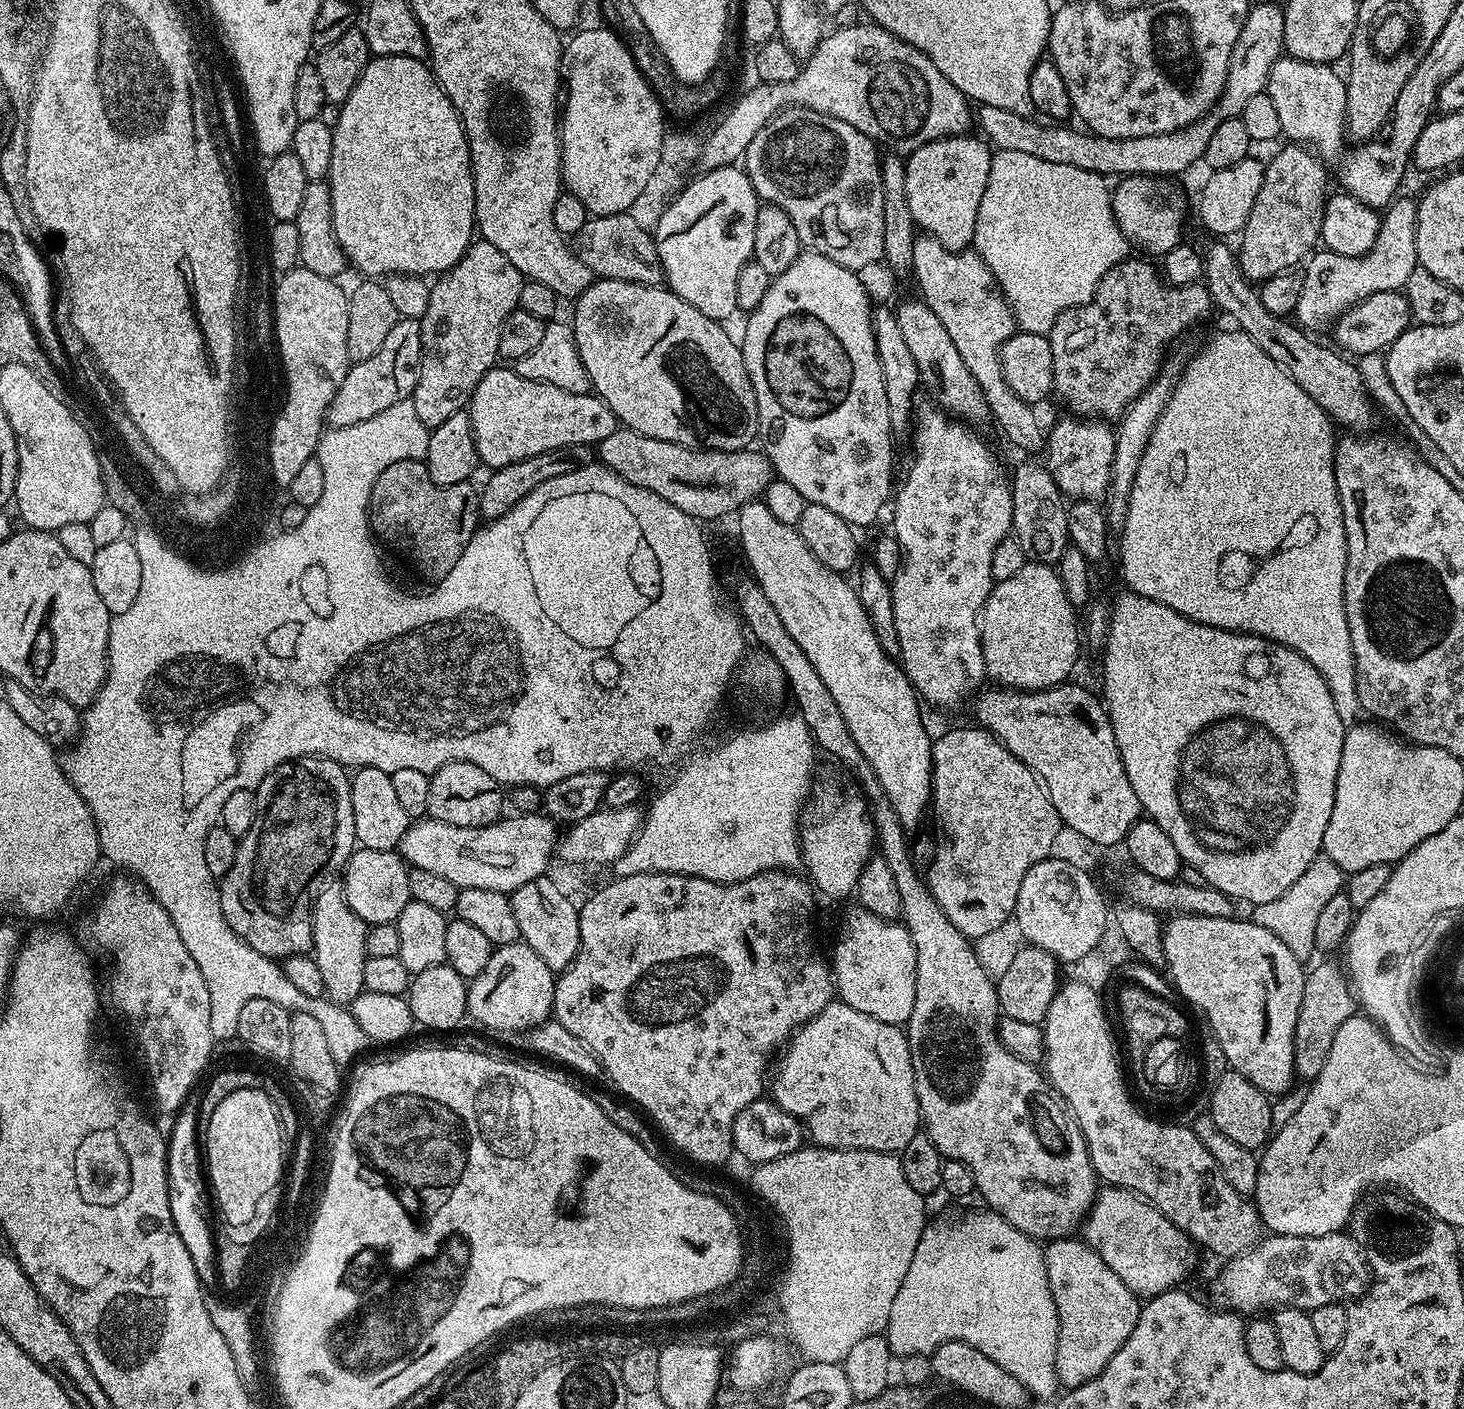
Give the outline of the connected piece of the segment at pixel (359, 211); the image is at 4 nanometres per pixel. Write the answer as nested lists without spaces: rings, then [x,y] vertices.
[[[377,56],[369,59],[358,86],[340,105],[341,117],[332,130],[334,154],[330,160],[330,170],[326,177],[332,190],[332,209],[334,210],[334,234],[342,246],[347,263],[352,264],[368,278],[388,278],[393,274],[405,274],[428,278],[431,272],[443,274],[458,263],[462,254],[474,240],[474,221],[476,219],[476,195],[474,194],[474,176],[472,175],[472,155],[468,149],[468,139],[464,133],[464,124],[460,113],[445,94],[444,87],[436,79],[431,67],[424,60],[415,60],[413,56]]]

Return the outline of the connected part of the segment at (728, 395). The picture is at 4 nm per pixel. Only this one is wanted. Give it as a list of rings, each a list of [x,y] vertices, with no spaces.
[[[593,279],[591,286],[575,301],[574,315],[570,325],[578,354],[582,358],[582,366],[586,366],[586,374],[592,383],[592,392],[604,400],[616,415],[623,427],[634,430],[638,434],[646,434],[646,438],[658,438],[675,444],[685,444],[688,448],[714,448],[717,452],[738,452],[749,447],[752,439],[757,439],[760,419],[754,386],[750,382],[750,374],[744,365],[744,354],[739,343],[732,341],[725,325],[718,320],[706,318],[702,310],[694,310],[690,302],[678,298],[671,290],[654,284],[635,284],[621,280]]]

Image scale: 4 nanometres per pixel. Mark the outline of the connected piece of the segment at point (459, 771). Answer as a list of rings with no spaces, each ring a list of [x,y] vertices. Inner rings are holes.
[[[450,762],[431,773],[430,806],[428,816],[434,820],[441,820],[450,826],[459,828],[481,828],[487,824],[495,824],[501,819],[506,804],[501,785],[497,784],[486,770],[474,766],[470,762]]]

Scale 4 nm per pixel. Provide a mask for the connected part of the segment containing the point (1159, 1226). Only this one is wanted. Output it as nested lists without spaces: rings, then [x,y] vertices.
[[[1115,1186],[1097,1191],[1088,1219],[1082,1225],[1082,1239],[1137,1298],[1151,1298],[1183,1285],[1180,1283],[1191,1274],[1198,1253],[1194,1241],[1143,1196]]]

